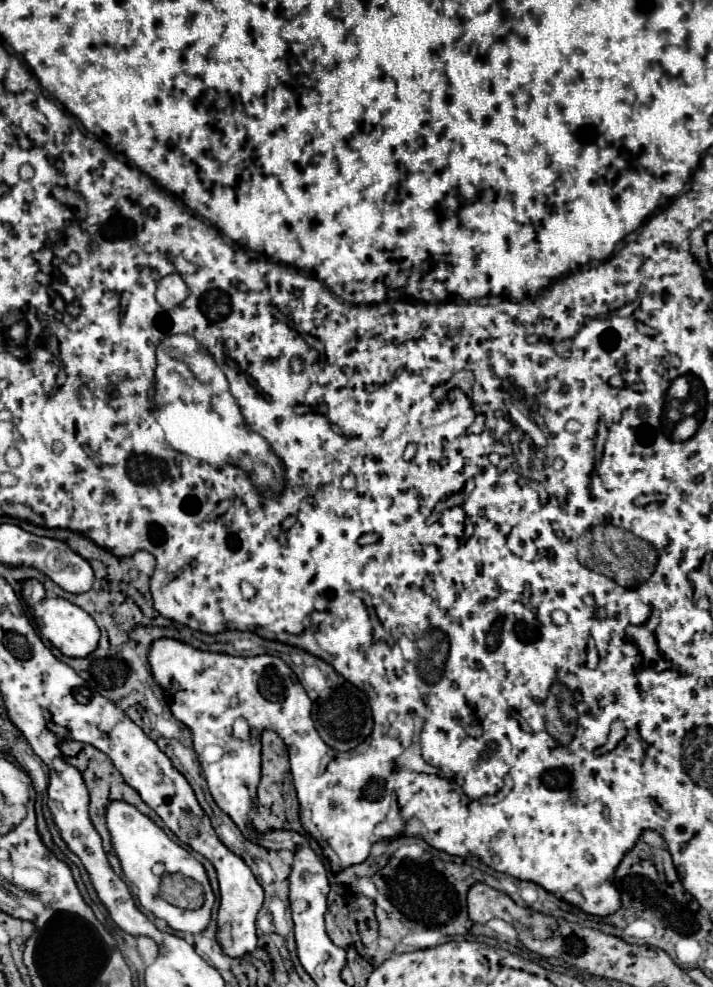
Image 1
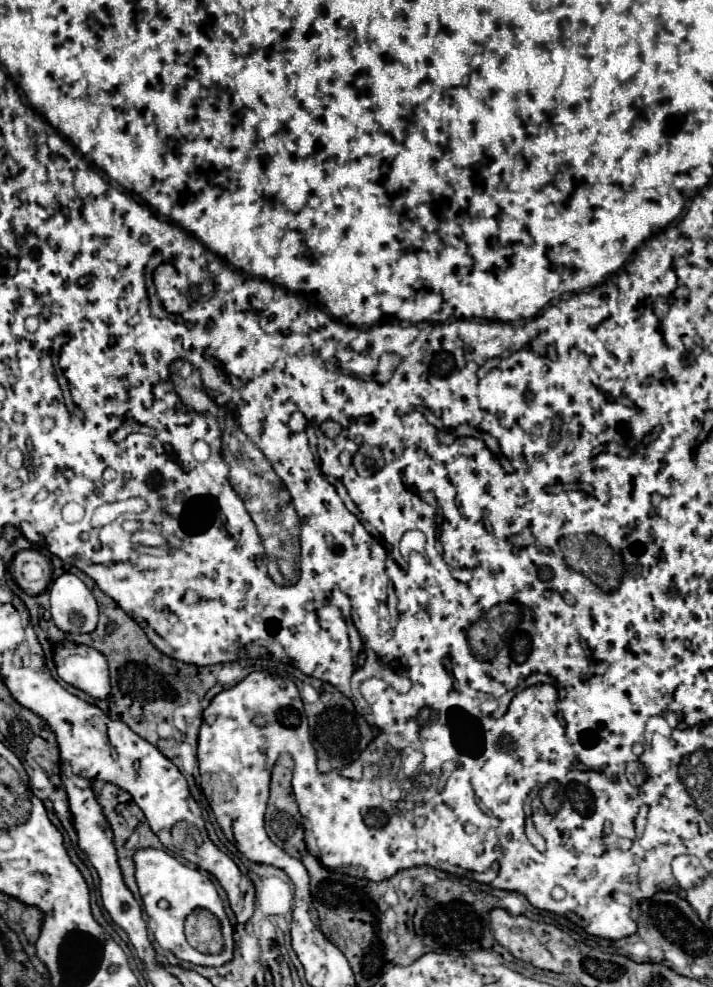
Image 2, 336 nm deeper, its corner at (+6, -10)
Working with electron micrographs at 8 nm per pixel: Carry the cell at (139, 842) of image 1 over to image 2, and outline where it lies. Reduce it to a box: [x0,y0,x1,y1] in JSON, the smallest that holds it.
[133,848,233,966]

